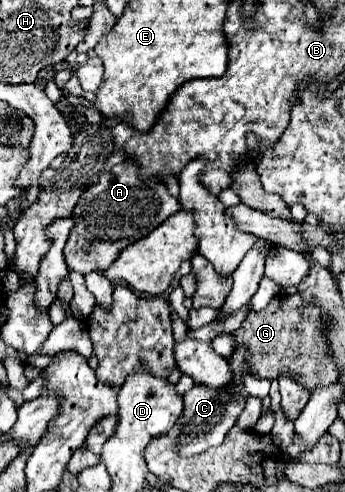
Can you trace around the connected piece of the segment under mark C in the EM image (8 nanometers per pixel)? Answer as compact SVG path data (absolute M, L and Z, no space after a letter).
M234 348L234 352L228 356L228 364L230 364L230 370L234 372L234 388L206 388L204 384L194 384L194 388L182 396L184 398L184 412L182 412L184 426L182 426L180 448L178 448L182 456L196 456L210 446L222 444L224 436L242 414L244 404L250 396L244 386L244 372L250 374L250 364L246 364L246 348Z

